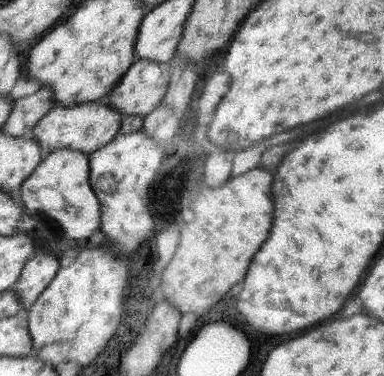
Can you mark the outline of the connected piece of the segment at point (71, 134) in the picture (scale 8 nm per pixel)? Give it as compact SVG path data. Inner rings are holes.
M102 99L82 101L75 107L55 106L49 110L35 125L29 137L36 139L43 151L53 152L57 149L77 149L89 155L105 147L121 129L121 115L116 109Z

